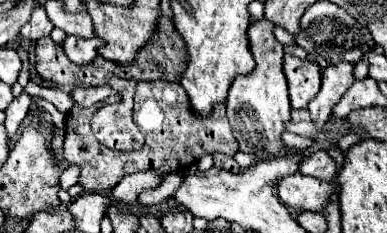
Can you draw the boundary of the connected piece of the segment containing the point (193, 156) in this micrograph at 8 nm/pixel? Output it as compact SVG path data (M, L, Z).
M139 82L137 84L133 122L145 134L145 146L139 152L117 152L97 142L89 122L100 106L101 104L91 106L91 108L73 106L71 108L73 112L69 112L65 120L65 152L63 154L65 154L67 164L77 164L81 168L79 184L87 192L113 190L123 176L135 174L135 172L155 170L159 178L165 178L173 172L187 170L191 164L199 162L199 158L205 154L223 152L227 156L233 156L239 150L237 138L233 136L233 130L227 122L225 104L217 104L217 108L213 110L213 116L209 116L209 120L201 120L201 116L193 114L193 110L189 108L185 90L177 82Z

